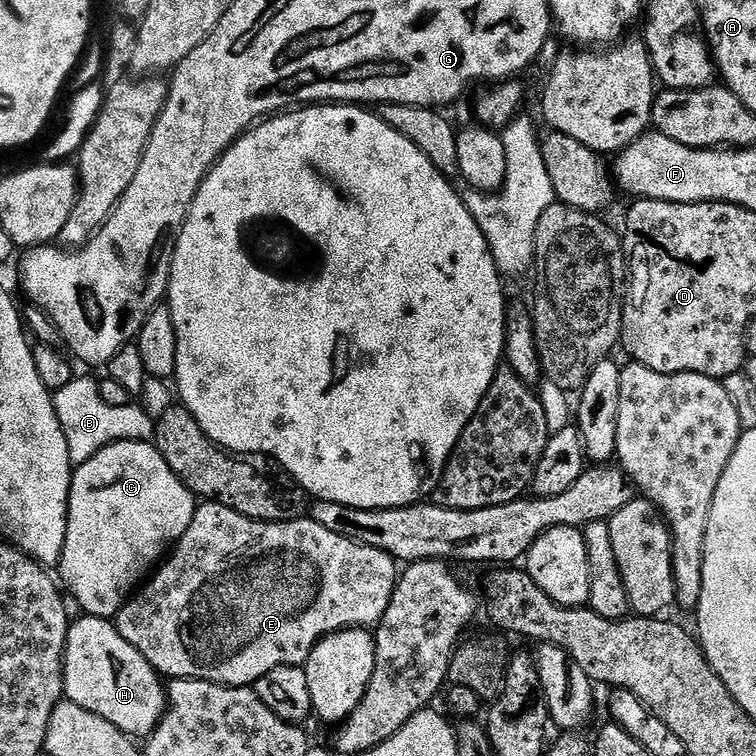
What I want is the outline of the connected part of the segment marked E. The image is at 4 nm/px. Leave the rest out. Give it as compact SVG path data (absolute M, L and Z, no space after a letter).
M201 503L186 534L182 534L182 538L176 541L163 563L147 577L143 587L124 601L114 617L114 623L122 638L126 638L130 646L137 648L161 677L172 680L209 680L215 684L229 684L232 688L247 688L275 667L304 665L308 661L310 650L314 650L322 637L344 629L344 538L342 534L330 534L330 530L318 526L318 522L310 518L279 522L251 520L221 504Z

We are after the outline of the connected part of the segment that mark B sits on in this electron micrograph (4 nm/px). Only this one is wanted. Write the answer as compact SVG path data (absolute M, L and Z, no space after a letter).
M77 375L66 386L62 386L62 390L54 393L52 401L54 402L54 410L58 414L58 422L62 426L62 434L66 436L66 450L70 454L70 462L73 466L79 466L90 458L94 458L94 454L98 454L106 446L117 444L118 442L126 442L127 440L143 440L151 441L156 435L156 422L144 408L139 408L136 402L128 402L132 404L111 404L110 401L104 400L104 396L100 393L100 388L88 376Z

